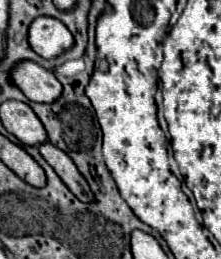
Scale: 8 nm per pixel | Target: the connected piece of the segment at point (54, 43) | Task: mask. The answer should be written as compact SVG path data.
M37 17L29 27L31 49L43 59L55 59L75 45L71 31L53 17Z

